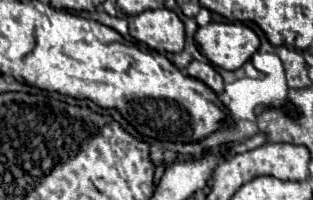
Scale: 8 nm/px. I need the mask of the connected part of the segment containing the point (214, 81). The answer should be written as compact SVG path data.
M193 60L193 62L187 66L187 72L189 72L189 76L203 80L203 82L205 82L211 90L215 90L217 94L223 92L223 78L219 76L219 72L217 72L211 64Z

